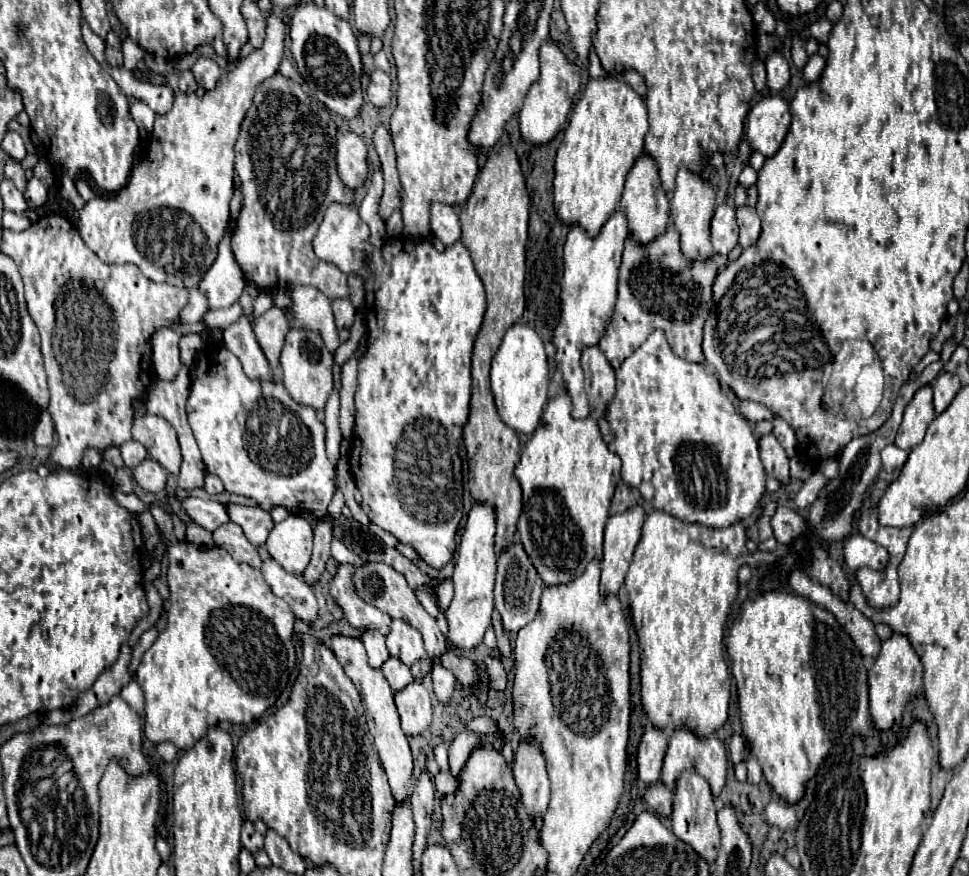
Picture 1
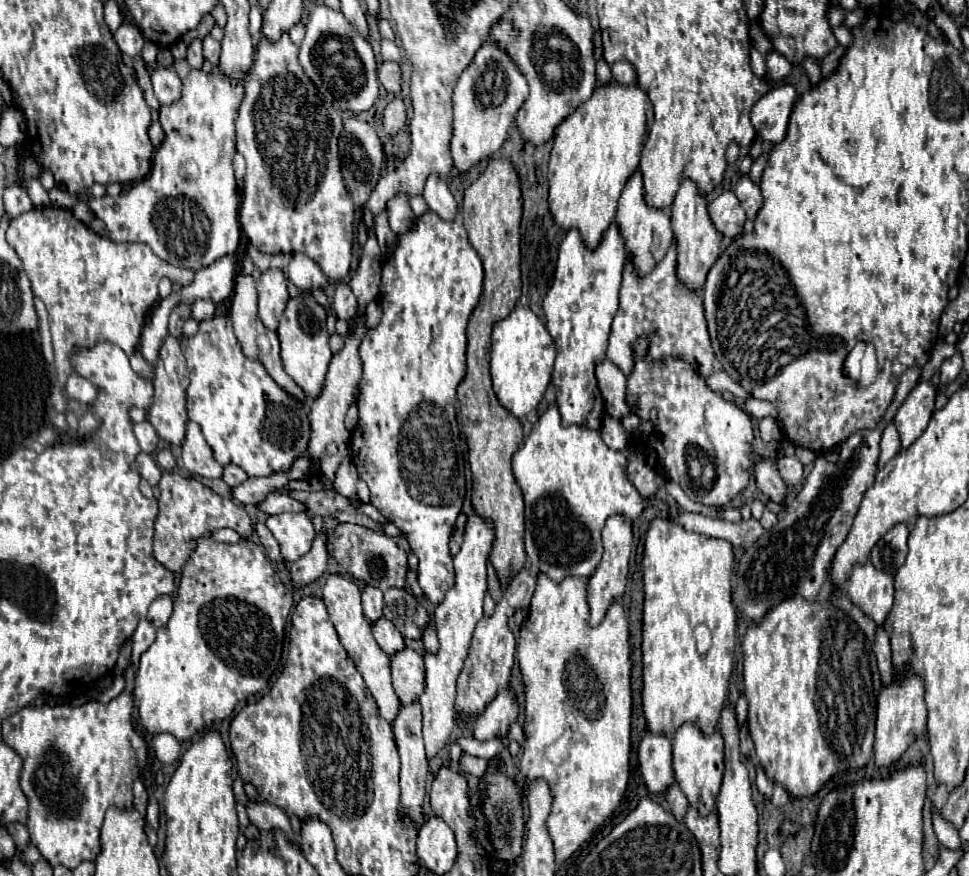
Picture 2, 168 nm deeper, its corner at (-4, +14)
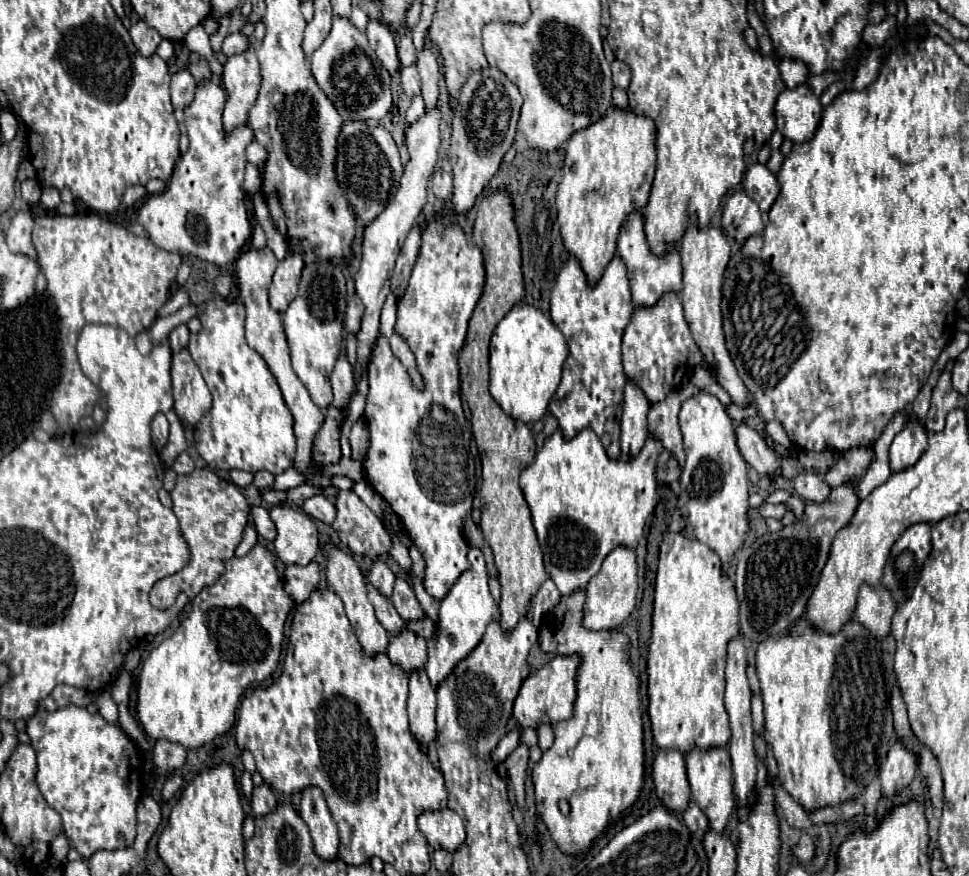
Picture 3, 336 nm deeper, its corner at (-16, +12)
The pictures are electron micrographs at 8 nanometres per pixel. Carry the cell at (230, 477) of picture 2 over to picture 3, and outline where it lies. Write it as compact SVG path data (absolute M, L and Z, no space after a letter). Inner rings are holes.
M258 471L258 473L254 475L254 485L256 485L260 491L270 489L270 487L274 485L274 475L272 475L270 471Z

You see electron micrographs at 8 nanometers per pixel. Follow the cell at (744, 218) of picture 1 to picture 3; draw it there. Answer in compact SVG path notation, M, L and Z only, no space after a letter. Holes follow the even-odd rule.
M752 163L744 175L742 187L746 195L758 203L760 211L770 211L772 203L780 193L780 183L776 175L762 163Z

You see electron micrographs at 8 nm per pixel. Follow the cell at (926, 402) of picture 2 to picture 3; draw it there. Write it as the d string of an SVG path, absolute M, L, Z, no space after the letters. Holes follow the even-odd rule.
M918 419L910 423L906 429L902 429L890 445L888 459L892 473L912 467L926 449L928 449L928 431L924 429L924 423Z

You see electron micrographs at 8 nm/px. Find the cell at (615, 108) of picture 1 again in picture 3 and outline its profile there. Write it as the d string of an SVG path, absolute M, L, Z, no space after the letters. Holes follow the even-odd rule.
M610 107L600 121L568 139L564 177L556 193L558 225L566 251L578 259L590 287L598 283L614 257L620 227L628 215L646 207L654 165L656 149L652 121L644 119L644 115L632 115L630 109L622 111Z

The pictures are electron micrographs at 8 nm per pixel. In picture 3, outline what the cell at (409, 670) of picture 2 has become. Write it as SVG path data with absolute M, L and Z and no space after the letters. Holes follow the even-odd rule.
M406 625L402 631L388 641L388 657L392 663L400 663L404 671L412 671L412 667L424 667L426 655L426 639L412 633Z

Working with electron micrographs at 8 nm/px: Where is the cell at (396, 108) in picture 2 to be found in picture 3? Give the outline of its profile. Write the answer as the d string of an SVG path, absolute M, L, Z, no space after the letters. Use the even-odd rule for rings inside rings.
M424 45L418 57L418 71L422 77L422 97L426 107L434 107L438 101L438 79L440 79L440 65L430 45Z

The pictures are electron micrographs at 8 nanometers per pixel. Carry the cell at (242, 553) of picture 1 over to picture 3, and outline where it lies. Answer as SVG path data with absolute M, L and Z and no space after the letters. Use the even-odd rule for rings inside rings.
M194 469L190 475L178 475L176 487L170 495L174 501L172 509L180 521L182 535L190 545L192 559L176 575L164 577L154 583L150 591L150 603L156 609L168 609L176 601L176 595L180 591L194 599L204 587L214 585L224 573L224 563L228 561L228 557L234 555L234 549L242 539L250 515L250 505L246 497L238 491L238 487L232 481L220 479L210 469Z

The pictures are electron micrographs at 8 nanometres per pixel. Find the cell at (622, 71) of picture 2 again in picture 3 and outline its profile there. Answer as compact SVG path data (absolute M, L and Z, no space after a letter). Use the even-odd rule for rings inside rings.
M616 59L612 65L612 83L614 87L620 87L620 89L626 89L628 83L630 83L630 71L628 71L628 65L620 59Z

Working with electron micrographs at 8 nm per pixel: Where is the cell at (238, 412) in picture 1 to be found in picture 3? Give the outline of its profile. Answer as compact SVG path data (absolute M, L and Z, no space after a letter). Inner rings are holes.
M210 299L200 303L200 315L202 331L190 337L188 351L192 359L198 363L204 381L208 389L212 391L212 409L200 419L200 423L194 427L194 443L200 453L200 457L208 463L210 469L230 471L230 469L242 469L242 471L272 471L274 475L286 471L292 467L292 459L296 453L296 437L292 431L292 415L280 395L280 387L270 373L266 361L262 355L248 347L244 337L244 319L246 311L240 301L228 303L224 299Z

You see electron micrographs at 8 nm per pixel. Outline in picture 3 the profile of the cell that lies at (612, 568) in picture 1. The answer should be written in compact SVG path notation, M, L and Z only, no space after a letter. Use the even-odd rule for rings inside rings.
M616 547L608 557L604 559L600 571L588 581L586 585L586 601L584 601L584 617L582 625L588 631L610 631L622 625L630 613L636 607L636 593L638 593L638 581L636 581L636 553L628 547Z

